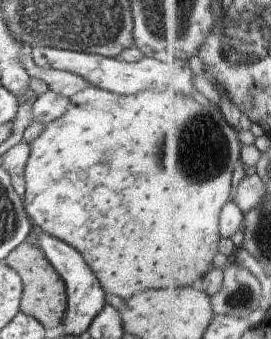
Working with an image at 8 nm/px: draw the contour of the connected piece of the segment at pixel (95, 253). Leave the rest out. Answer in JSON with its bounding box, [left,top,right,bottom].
[23,85,244,301]

